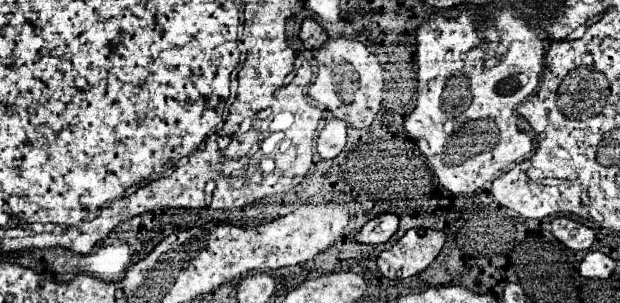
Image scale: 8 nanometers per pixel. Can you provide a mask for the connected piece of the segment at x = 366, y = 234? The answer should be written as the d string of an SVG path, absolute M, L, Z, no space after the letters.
M379 214L373 220L369 220L355 236L357 242L363 244L381 244L387 242L399 228L399 216L397 214Z

